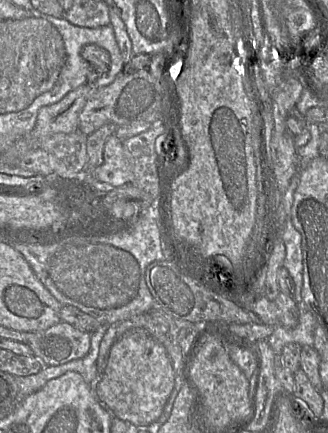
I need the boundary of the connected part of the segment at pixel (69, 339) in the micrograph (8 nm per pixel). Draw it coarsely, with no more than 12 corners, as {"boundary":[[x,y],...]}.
{"boundary":[[60,321],[30,336],[47,366],[85,357],[90,333]]}

